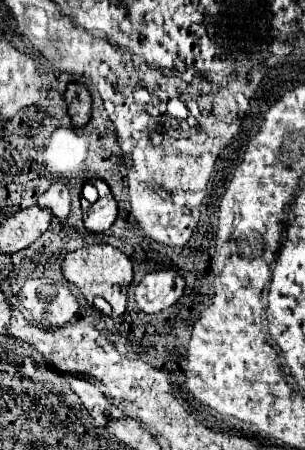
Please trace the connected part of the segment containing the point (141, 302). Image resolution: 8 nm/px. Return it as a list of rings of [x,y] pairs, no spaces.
[[[154,271],[136,285],[136,303],[144,313],[158,313],[174,305],[184,291],[184,279],[176,271]]]

